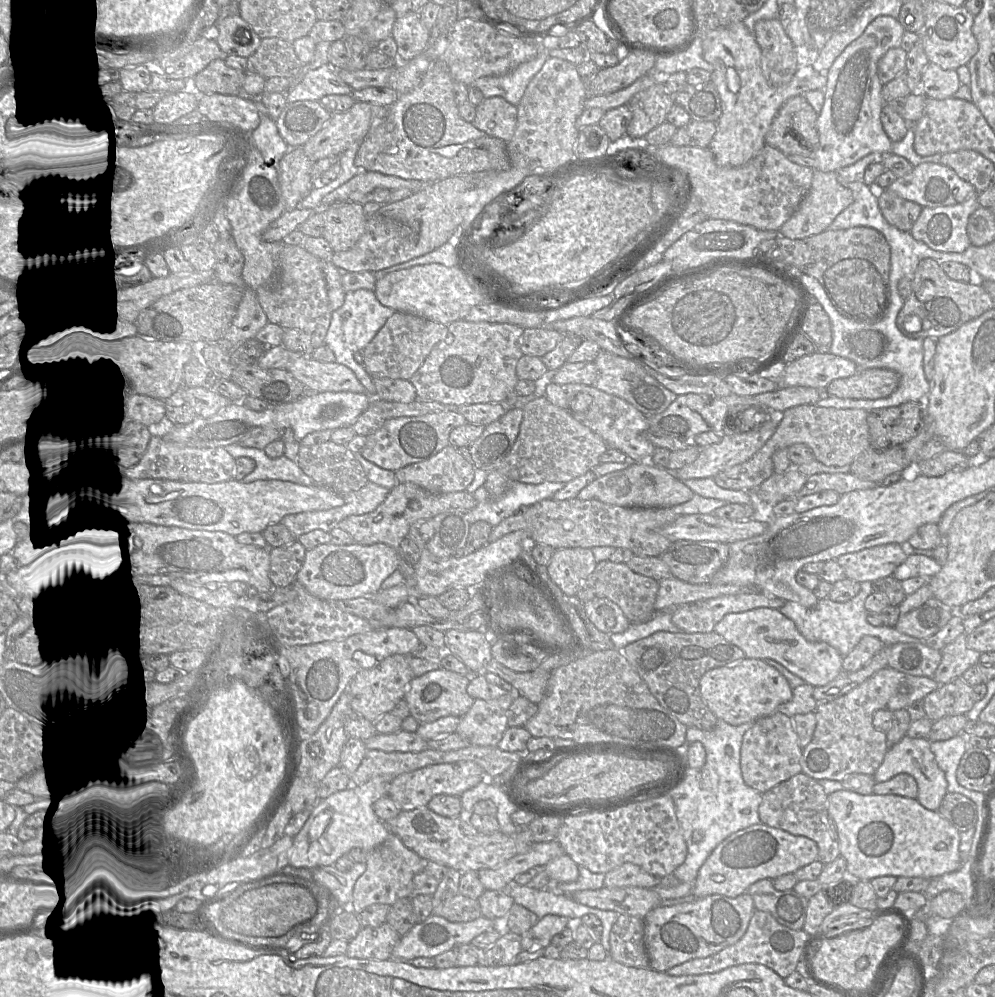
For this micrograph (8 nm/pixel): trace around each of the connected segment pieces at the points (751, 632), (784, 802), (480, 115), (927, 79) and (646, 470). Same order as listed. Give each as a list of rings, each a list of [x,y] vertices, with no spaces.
[[[755,608],[745,612],[726,614],[714,627],[714,631],[729,643],[739,647],[747,658],[772,659],[805,683],[824,686],[842,671],[843,656],[825,642],[810,642],[798,631],[795,623],[779,609]]]
[[[800,772],[763,793],[760,822],[813,840],[818,846],[817,860],[825,865],[840,856],[837,831],[827,809],[827,796],[818,780]]]
[[[502,97],[485,98],[476,106],[472,124],[487,135],[508,143],[514,136],[517,114],[517,107]]]
[[[929,62],[925,67],[920,92],[931,99],[952,98],[961,85],[956,70],[945,70]]]
[[[651,462],[635,463],[621,471],[614,471],[598,477],[583,488],[577,498],[580,500],[599,500],[605,504],[619,507],[669,507],[673,508],[693,498],[694,492],[672,471],[659,469]]]

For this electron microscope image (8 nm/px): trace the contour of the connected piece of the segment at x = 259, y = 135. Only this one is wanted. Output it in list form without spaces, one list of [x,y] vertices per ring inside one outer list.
[[[261,114],[258,127],[249,134],[264,162],[272,165],[279,173],[280,160],[291,148],[279,134],[276,122],[268,114]]]

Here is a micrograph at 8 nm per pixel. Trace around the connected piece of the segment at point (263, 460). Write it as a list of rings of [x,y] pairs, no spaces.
[[[232,444],[223,447],[234,459],[247,457],[255,461],[255,469],[242,479],[243,483],[256,480],[281,480],[299,485],[311,486],[315,482],[307,476],[296,462],[286,456],[269,458],[261,449]]]

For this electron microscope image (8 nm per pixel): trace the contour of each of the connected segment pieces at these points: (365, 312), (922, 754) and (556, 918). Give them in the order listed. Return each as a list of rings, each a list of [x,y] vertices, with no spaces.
[[[359,289],[346,292],[344,304],[332,312],[331,323],[325,337],[325,344],[333,351],[336,362],[345,365],[354,372],[372,399],[376,398],[376,389],[372,377],[363,365],[355,361],[354,353],[363,350],[394,313],[395,311],[392,308],[379,302],[372,290]]]
[[[904,736],[898,743],[888,748],[882,764],[874,774],[876,783],[884,782],[900,773],[913,776],[918,784],[917,800],[925,808],[938,811],[944,796],[948,792],[948,783],[944,771],[939,767],[934,753],[930,749],[928,738]]]
[[[548,914],[521,935],[522,950],[535,951],[540,948],[546,948],[551,944],[552,937],[562,931],[565,927],[573,924],[565,916]]]

